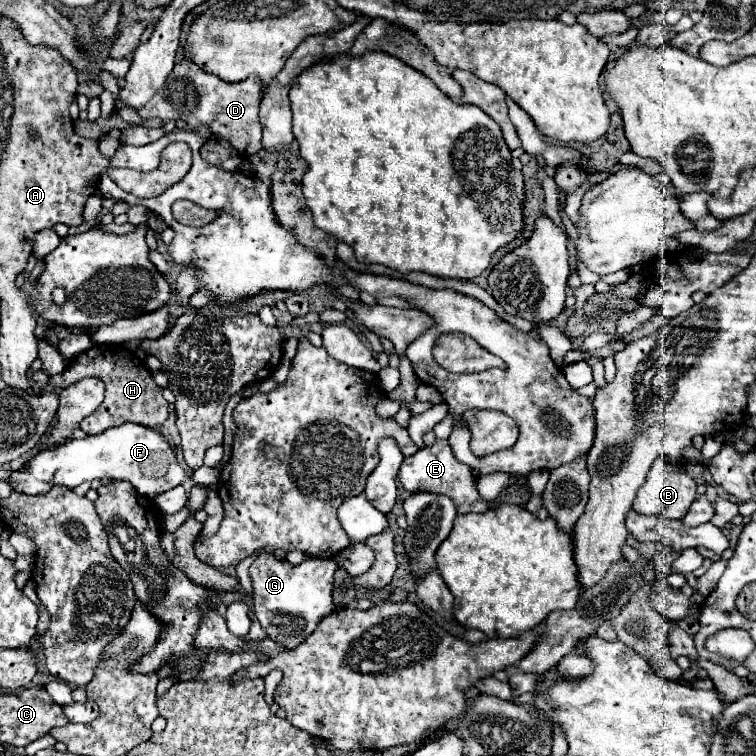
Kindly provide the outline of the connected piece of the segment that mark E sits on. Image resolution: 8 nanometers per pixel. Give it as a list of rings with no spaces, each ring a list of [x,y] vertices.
[[[436,440],[436,444],[432,448],[422,448],[418,450],[414,456],[406,458],[398,470],[398,476],[400,484],[404,486],[404,490],[408,492],[420,492],[420,490],[426,490],[426,492],[434,492],[434,494],[444,494],[448,496],[458,514],[468,514],[468,512],[484,512],[488,510],[488,502],[484,502],[480,496],[478,496],[478,490],[476,490],[476,478],[472,474],[472,470],[468,470],[466,464],[460,463],[452,454],[448,440]]]

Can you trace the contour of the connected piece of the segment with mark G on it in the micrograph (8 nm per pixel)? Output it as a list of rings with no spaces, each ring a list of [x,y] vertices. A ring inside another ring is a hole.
[[[260,552],[250,566],[252,580],[252,600],[254,614],[260,620],[260,626],[266,630],[268,638],[276,644],[286,640],[286,650],[296,648],[304,642],[320,624],[324,616],[334,610],[332,588],[334,588],[334,570],[338,566],[334,560],[308,558],[298,566],[278,560],[272,552]]]

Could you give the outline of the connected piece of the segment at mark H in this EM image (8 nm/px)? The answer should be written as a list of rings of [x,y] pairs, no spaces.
[[[120,344],[92,346],[86,352],[82,352],[80,356],[76,356],[62,374],[52,376],[50,386],[52,388],[68,388],[70,384],[74,384],[74,380],[82,380],[88,376],[96,376],[104,382],[106,396],[104,396],[104,402],[96,408],[96,412],[86,416],[80,422],[80,428],[86,434],[100,434],[106,428],[120,426],[124,422],[134,422],[134,424],[142,424],[148,428],[158,428],[168,418],[168,402],[162,396],[162,388],[154,384],[152,374],[146,368],[146,364],[140,358],[136,358],[130,348],[120,346]]]

